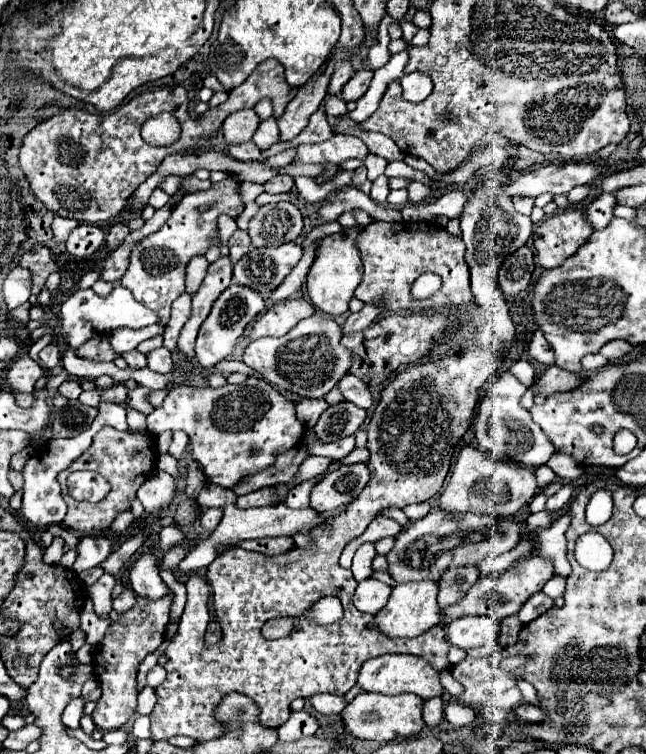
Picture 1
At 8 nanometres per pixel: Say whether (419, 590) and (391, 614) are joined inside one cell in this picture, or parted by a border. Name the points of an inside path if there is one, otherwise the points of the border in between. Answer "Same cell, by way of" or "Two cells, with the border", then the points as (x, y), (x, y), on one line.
Same cell, by way of (415, 600)

